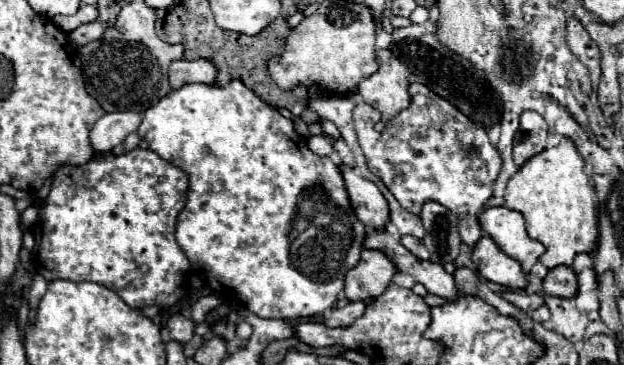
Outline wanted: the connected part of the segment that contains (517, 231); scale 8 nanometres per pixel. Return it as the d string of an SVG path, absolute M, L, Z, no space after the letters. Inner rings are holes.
M505 206L485 208L479 216L479 224L507 256L521 264L525 274L545 252L541 242L529 238L525 230L525 218L517 210L509 210Z

